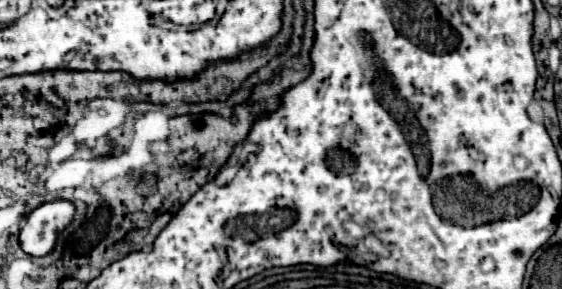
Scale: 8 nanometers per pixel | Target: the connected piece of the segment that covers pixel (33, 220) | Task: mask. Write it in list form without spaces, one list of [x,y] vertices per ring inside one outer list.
[[[56,200],[28,214],[20,230],[20,246],[30,256],[44,256],[54,248],[60,230],[72,220],[74,204]]]

